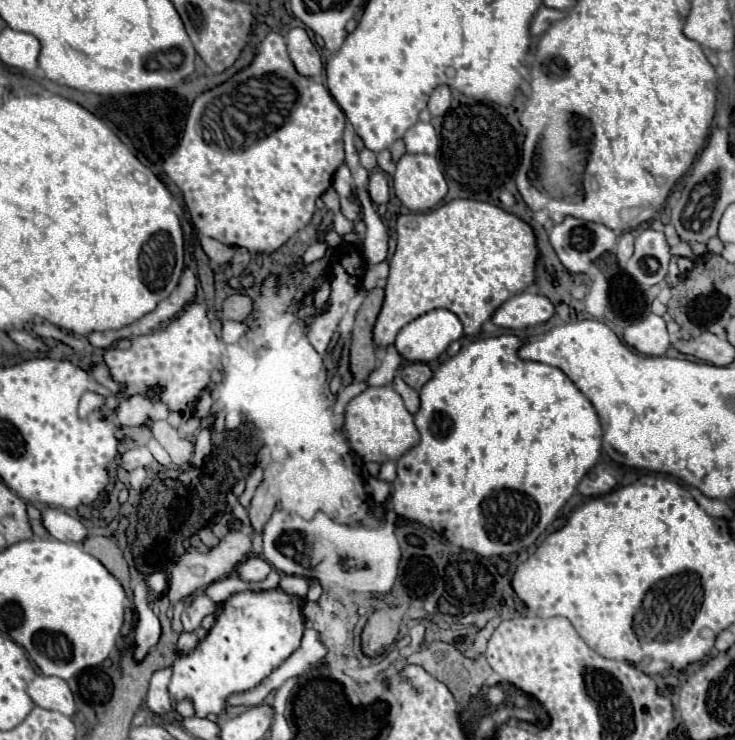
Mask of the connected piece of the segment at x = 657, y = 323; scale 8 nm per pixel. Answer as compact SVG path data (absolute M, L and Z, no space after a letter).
M653 313L647 319L629 325L623 333L623 339L643 355L665 355L665 351L669 349L665 319Z

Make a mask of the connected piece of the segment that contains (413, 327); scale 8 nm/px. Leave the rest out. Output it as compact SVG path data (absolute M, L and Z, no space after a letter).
M433 309L407 323L397 339L395 347L405 361L435 361L453 341L461 339L463 325L459 317L447 309Z

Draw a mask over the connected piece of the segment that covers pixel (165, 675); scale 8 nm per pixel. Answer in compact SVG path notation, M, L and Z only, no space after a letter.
M159 669L153 673L151 677L151 685L149 685L149 693L147 693L147 707L155 713L155 715L167 715L173 709L173 701L167 693L167 685L171 679L171 669Z

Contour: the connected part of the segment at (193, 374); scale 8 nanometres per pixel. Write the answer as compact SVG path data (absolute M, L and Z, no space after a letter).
M191 303L183 309L181 315L177 315L165 329L159 329L153 335L143 335L143 337L133 337L129 349L111 349L105 351L105 363L111 369L111 377L119 383L123 383L127 395L135 393L145 393L153 391L163 403L169 405L169 411L181 411L183 415L193 413L197 405L199 391L209 385L209 373L217 367L221 359L221 343L219 337L213 333L207 311L201 303Z

